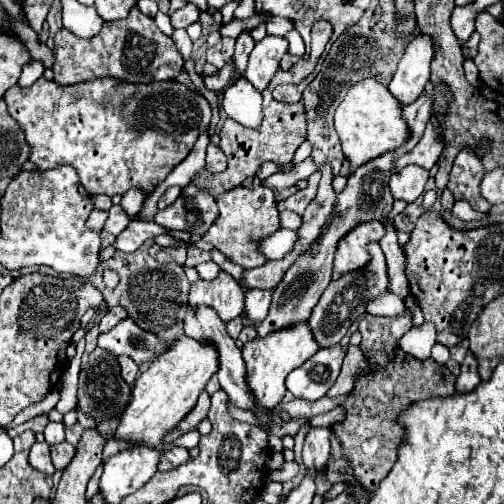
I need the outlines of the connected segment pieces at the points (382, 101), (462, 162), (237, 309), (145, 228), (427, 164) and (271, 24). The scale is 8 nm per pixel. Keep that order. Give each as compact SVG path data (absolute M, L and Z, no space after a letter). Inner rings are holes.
M366 78L348 90L344 102L336 108L334 126L342 142L344 158L350 164L350 172L354 172L364 162L400 148L410 138L410 130L402 118L400 102L374 78Z
M464 148L454 160L448 188L454 192L455 199L468 200L478 212L489 212L490 204L480 194L480 182L485 174L482 160L470 148Z
M226 272L214 280L198 280L190 284L190 304L206 304L218 312L224 322L238 318L244 310L244 288Z
M133 220L127 228L117 237L113 246L120 251L132 253L137 250L146 239L154 238L158 235L164 235L171 232L153 221Z
M428 122L426 130L422 134L422 140L408 154L404 154L402 158L396 160L396 172L408 164L418 164L418 166L430 170L436 164L442 148L444 148L444 142L440 138L434 138L434 130L430 130L430 122Z
M274 16L274 18L270 18L270 20L266 22L266 32L268 32L268 34L284 36L284 34L290 32L290 30L294 30L294 26L292 26L292 22L286 20L286 18L278 18L278 16Z

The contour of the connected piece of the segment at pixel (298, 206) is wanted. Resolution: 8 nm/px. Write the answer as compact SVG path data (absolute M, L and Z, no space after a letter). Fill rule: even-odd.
M314 172L314 174L308 178L308 186L306 186L304 190L300 190L300 192L292 194L290 198L282 200L282 202L278 204L278 210L280 210L280 212L282 212L282 210L292 210L292 212L296 212L298 216L302 216L302 212L306 210L310 198L314 198L316 188L318 188L318 172Z

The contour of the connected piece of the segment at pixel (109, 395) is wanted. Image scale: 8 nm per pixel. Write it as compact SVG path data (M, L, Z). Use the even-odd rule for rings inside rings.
M94 348L88 356L88 364L80 370L80 382L78 382L78 408L92 416L96 424L112 418L120 418L124 408L128 406L132 396L132 388L124 382L120 374L120 366L116 360L116 354L110 354L108 350Z

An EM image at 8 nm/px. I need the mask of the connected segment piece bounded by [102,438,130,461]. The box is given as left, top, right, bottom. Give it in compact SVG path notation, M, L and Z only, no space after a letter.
M114 438L108 440L104 446L102 453L103 461L106 460L106 458L113 456L114 454L117 454L118 452L124 451L128 448L130 448L130 446L125 441L116 440Z

